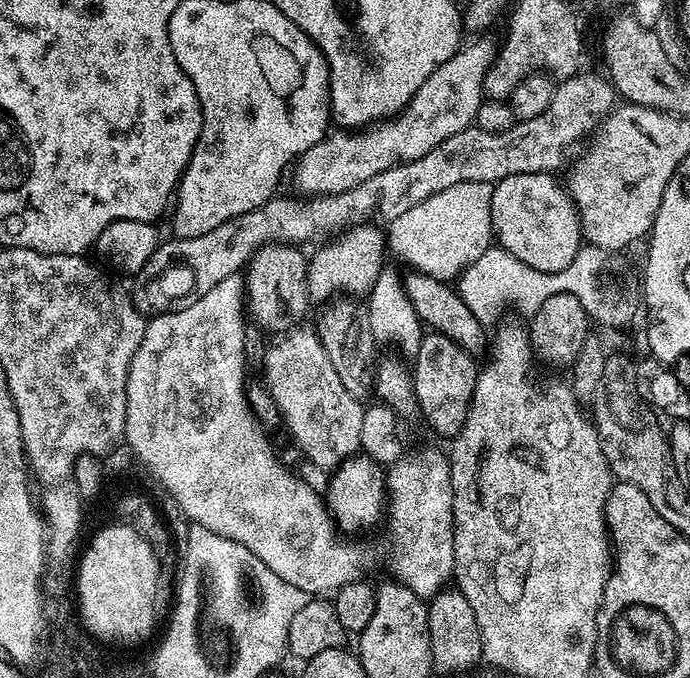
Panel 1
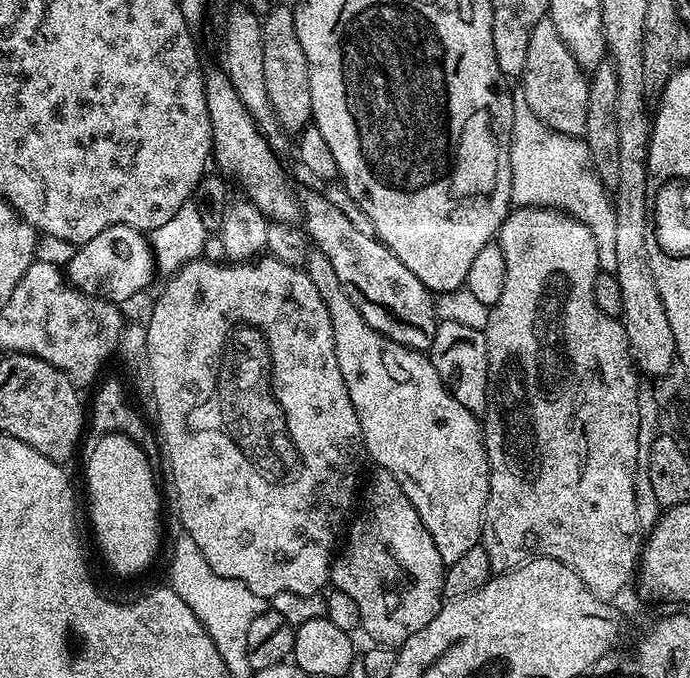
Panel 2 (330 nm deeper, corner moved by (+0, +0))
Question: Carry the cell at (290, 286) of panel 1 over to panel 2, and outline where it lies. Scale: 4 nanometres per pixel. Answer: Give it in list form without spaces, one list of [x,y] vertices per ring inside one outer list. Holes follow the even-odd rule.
[[[276,4],[268,13],[263,13],[260,21],[262,30],[262,67],[266,78],[266,94],[270,94],[270,102],[276,111],[276,117],[280,127],[288,134],[299,134],[313,123],[312,99],[310,98],[310,74],[306,54],[302,50],[302,44],[298,42],[298,30],[296,29],[296,14],[291,7],[284,4]]]

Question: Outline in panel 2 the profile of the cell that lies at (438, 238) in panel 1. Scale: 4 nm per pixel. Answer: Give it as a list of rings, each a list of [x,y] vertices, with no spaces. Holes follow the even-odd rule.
[[[523,91],[512,92],[514,126],[510,138],[510,194],[515,207],[553,207],[565,210],[582,222],[597,243],[602,266],[614,266],[615,217],[614,202],[604,183],[598,178],[583,139],[567,136],[542,122],[526,102]]]

